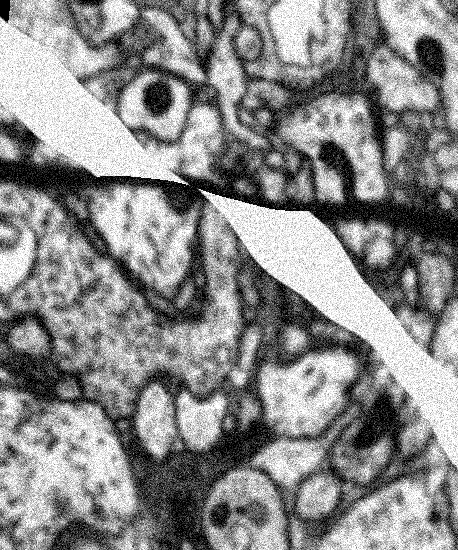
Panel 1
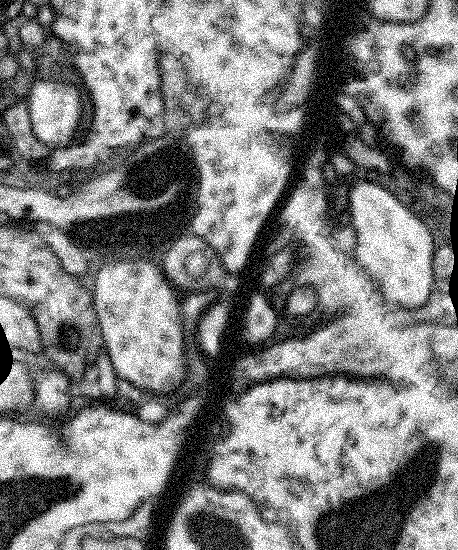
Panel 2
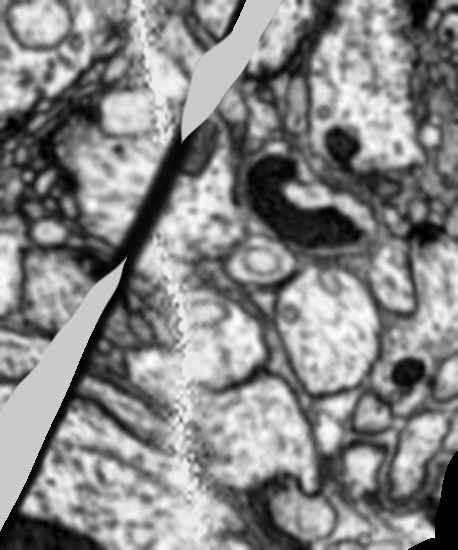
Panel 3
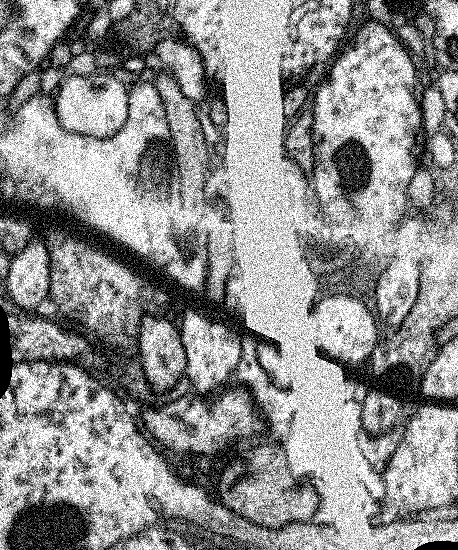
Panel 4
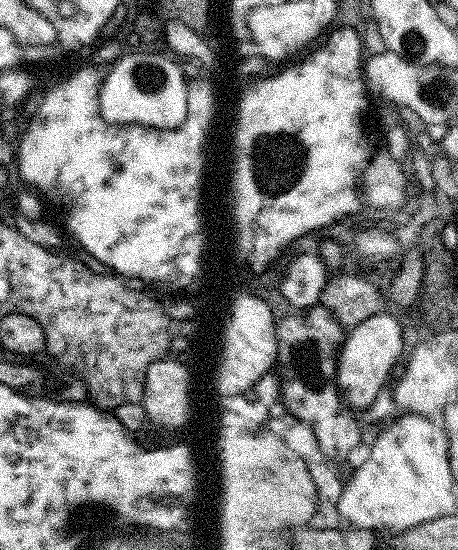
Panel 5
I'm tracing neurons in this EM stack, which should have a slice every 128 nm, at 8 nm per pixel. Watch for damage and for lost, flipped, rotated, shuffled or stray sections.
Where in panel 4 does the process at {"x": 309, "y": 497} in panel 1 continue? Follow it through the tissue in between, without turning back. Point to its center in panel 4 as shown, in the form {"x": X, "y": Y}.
{"x": 380, "y": 407}

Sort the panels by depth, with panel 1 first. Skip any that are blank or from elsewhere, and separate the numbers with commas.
1, 5, 4, 3, 2

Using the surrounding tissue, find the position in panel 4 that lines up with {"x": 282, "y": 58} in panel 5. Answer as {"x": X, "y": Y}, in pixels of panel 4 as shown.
{"x": 329, "y": 70}

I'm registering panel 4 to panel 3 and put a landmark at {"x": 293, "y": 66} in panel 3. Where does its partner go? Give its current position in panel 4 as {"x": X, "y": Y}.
{"x": 308, "y": 80}

